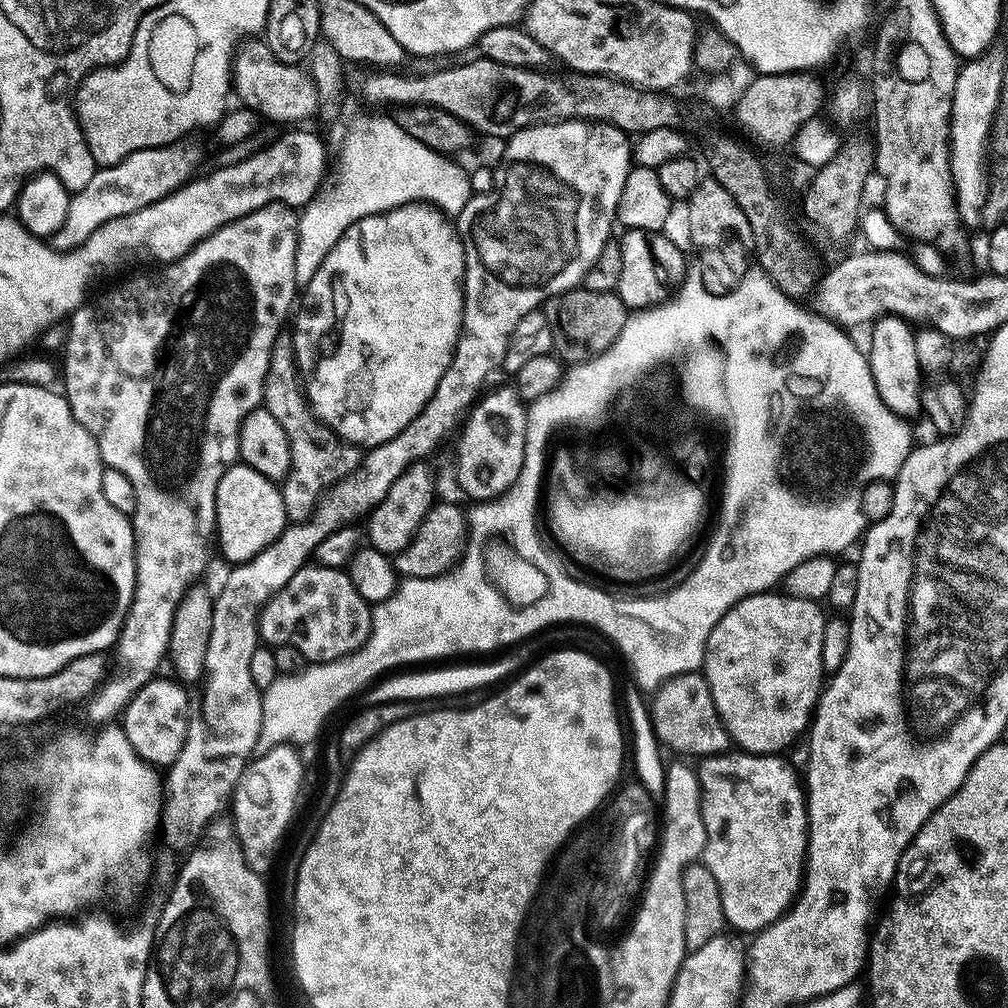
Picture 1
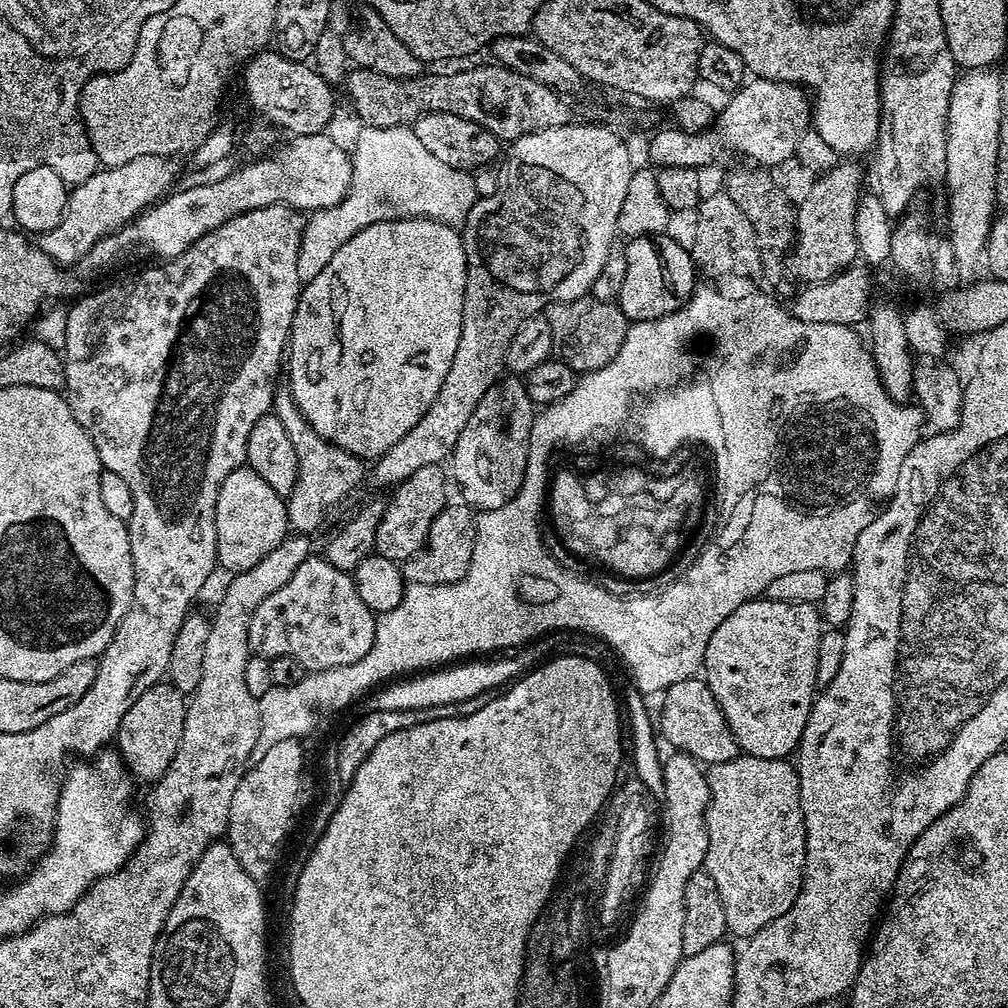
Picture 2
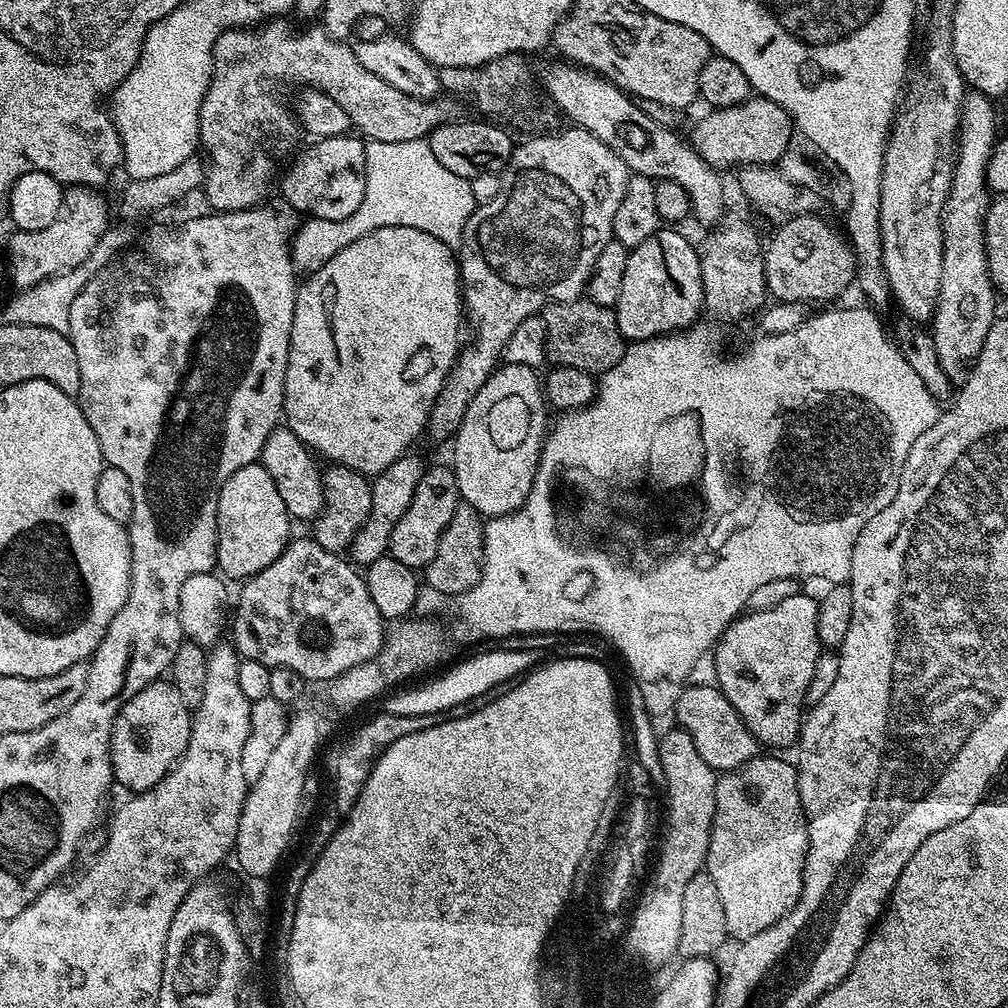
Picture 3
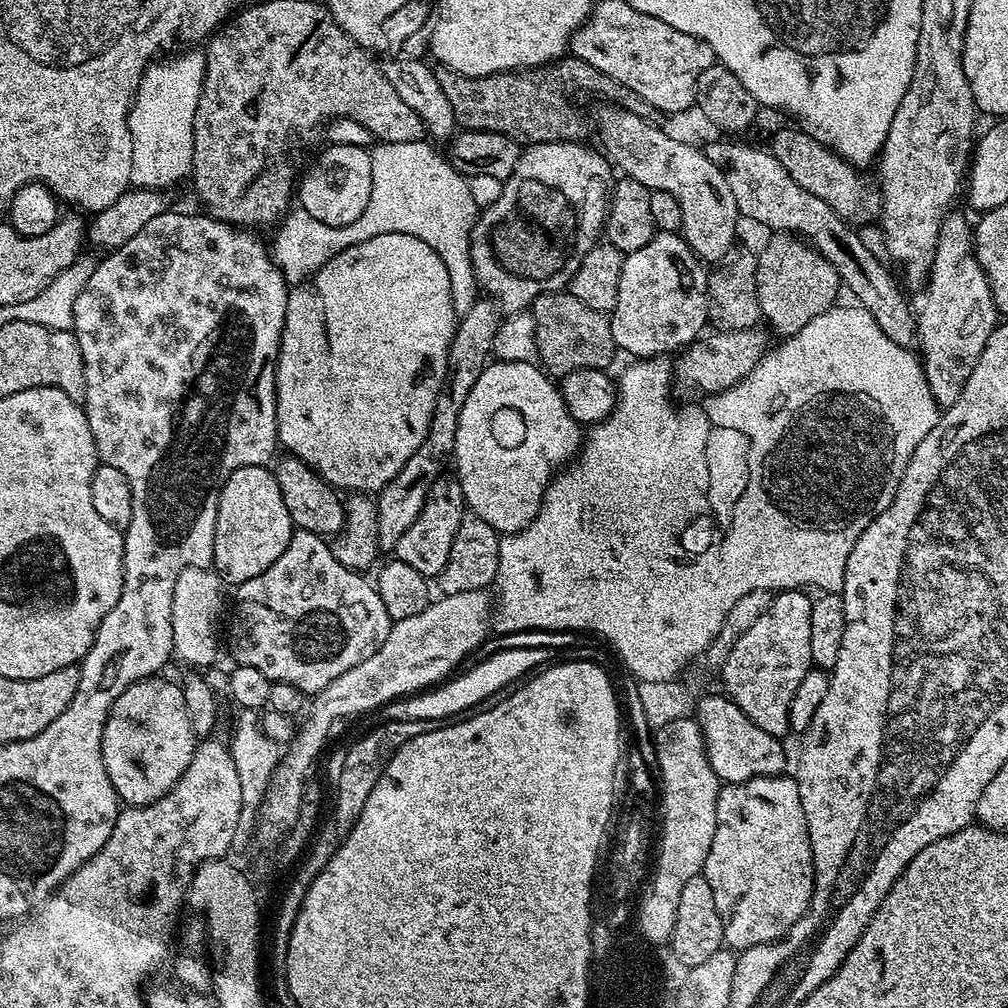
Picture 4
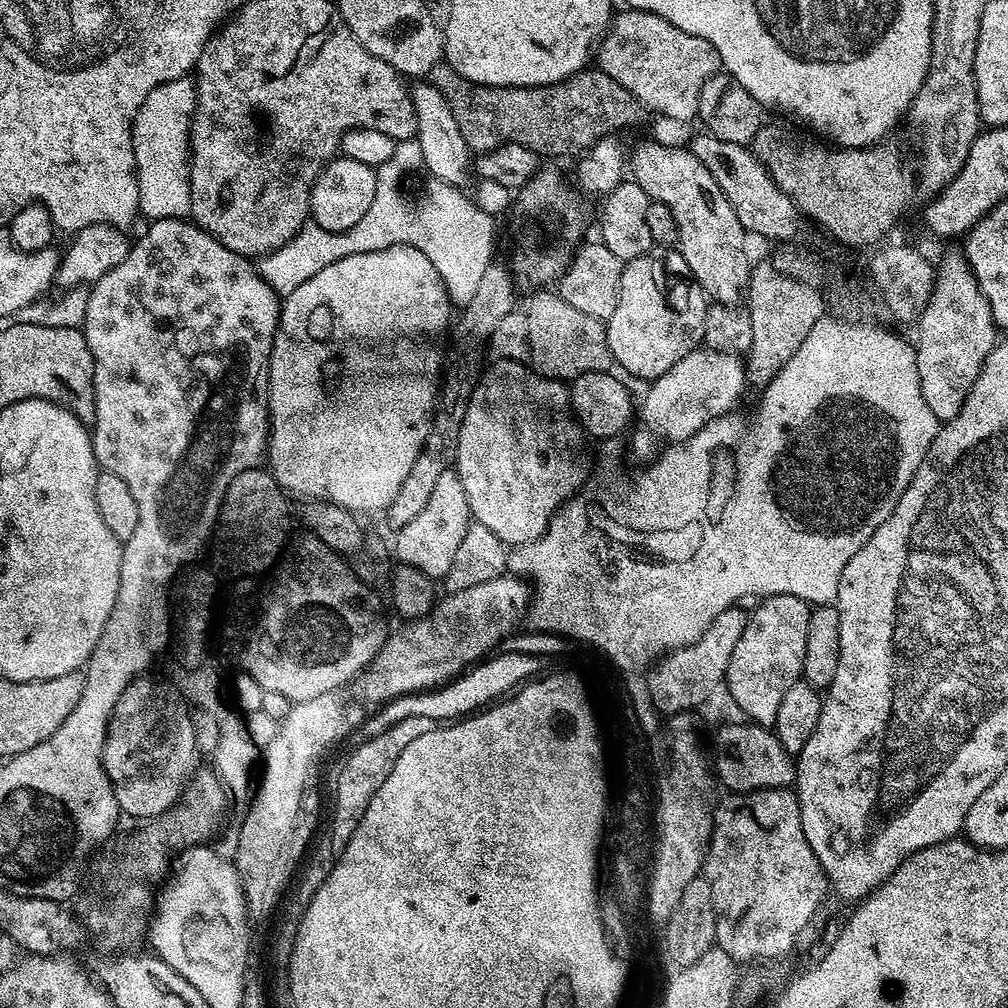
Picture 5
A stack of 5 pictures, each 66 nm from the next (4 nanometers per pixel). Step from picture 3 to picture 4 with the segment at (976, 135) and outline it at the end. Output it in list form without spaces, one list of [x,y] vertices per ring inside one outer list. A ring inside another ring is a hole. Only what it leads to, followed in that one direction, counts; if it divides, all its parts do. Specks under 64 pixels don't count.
[[[949,211],[941,222],[937,250],[928,272],[924,305],[918,308],[919,343],[924,377],[941,409],[958,402],[966,378],[974,370],[986,342],[998,323],[998,309],[990,282],[976,257],[974,228],[962,213]]]

